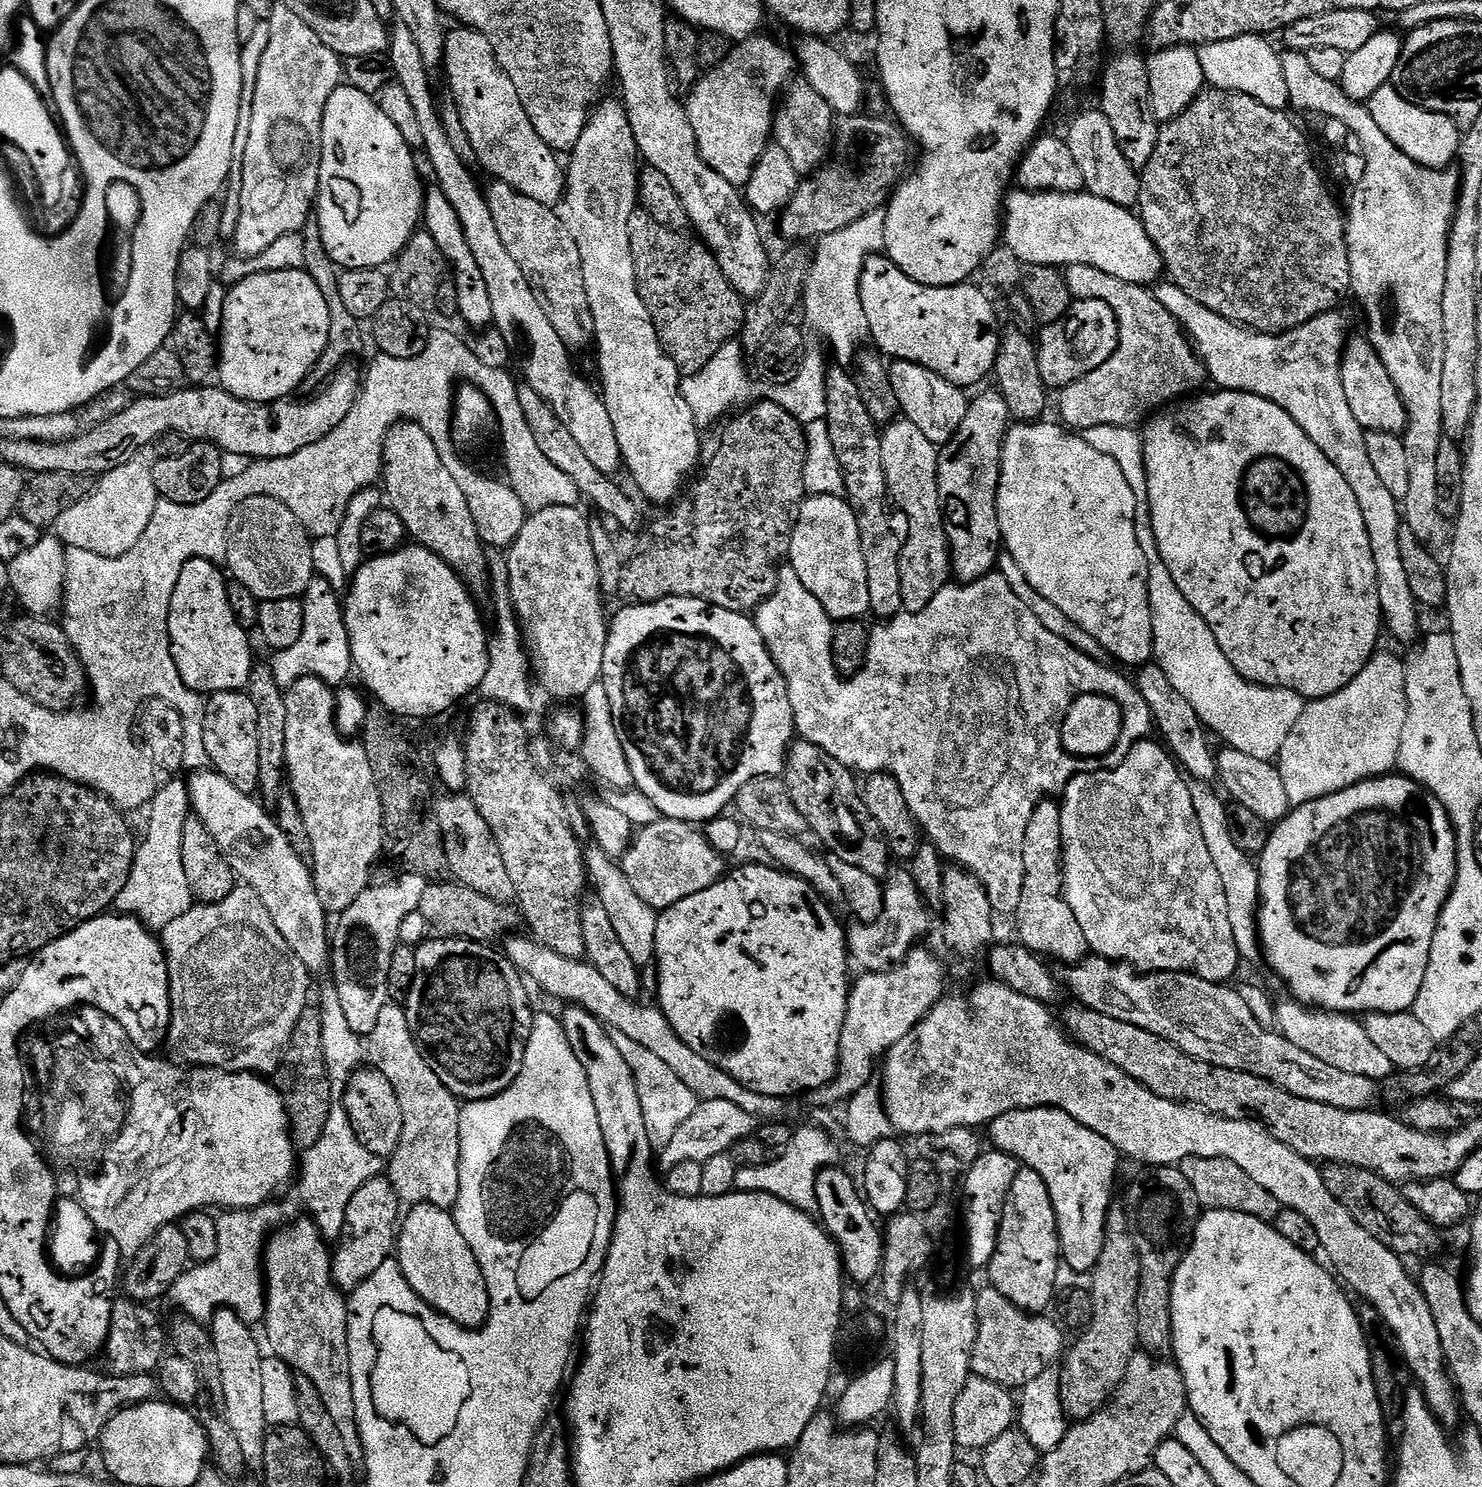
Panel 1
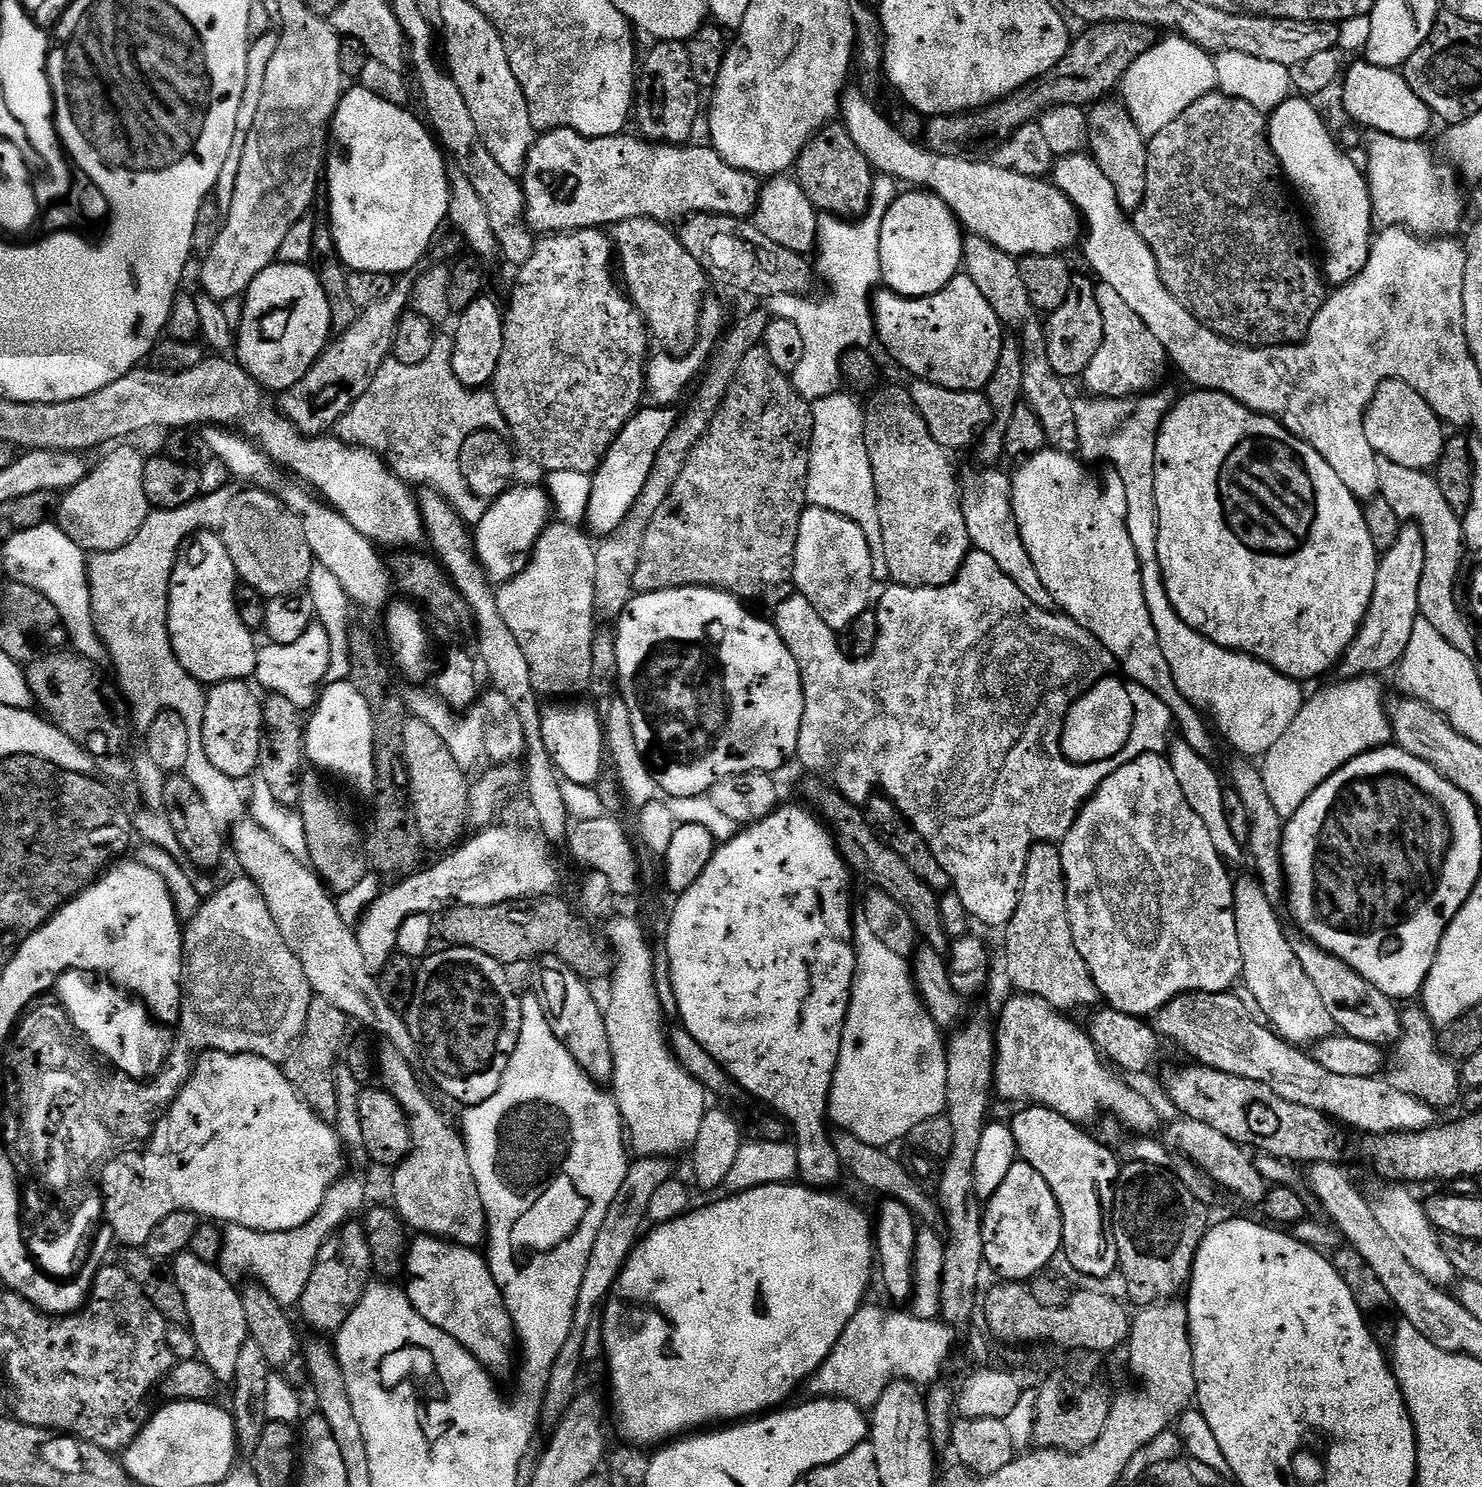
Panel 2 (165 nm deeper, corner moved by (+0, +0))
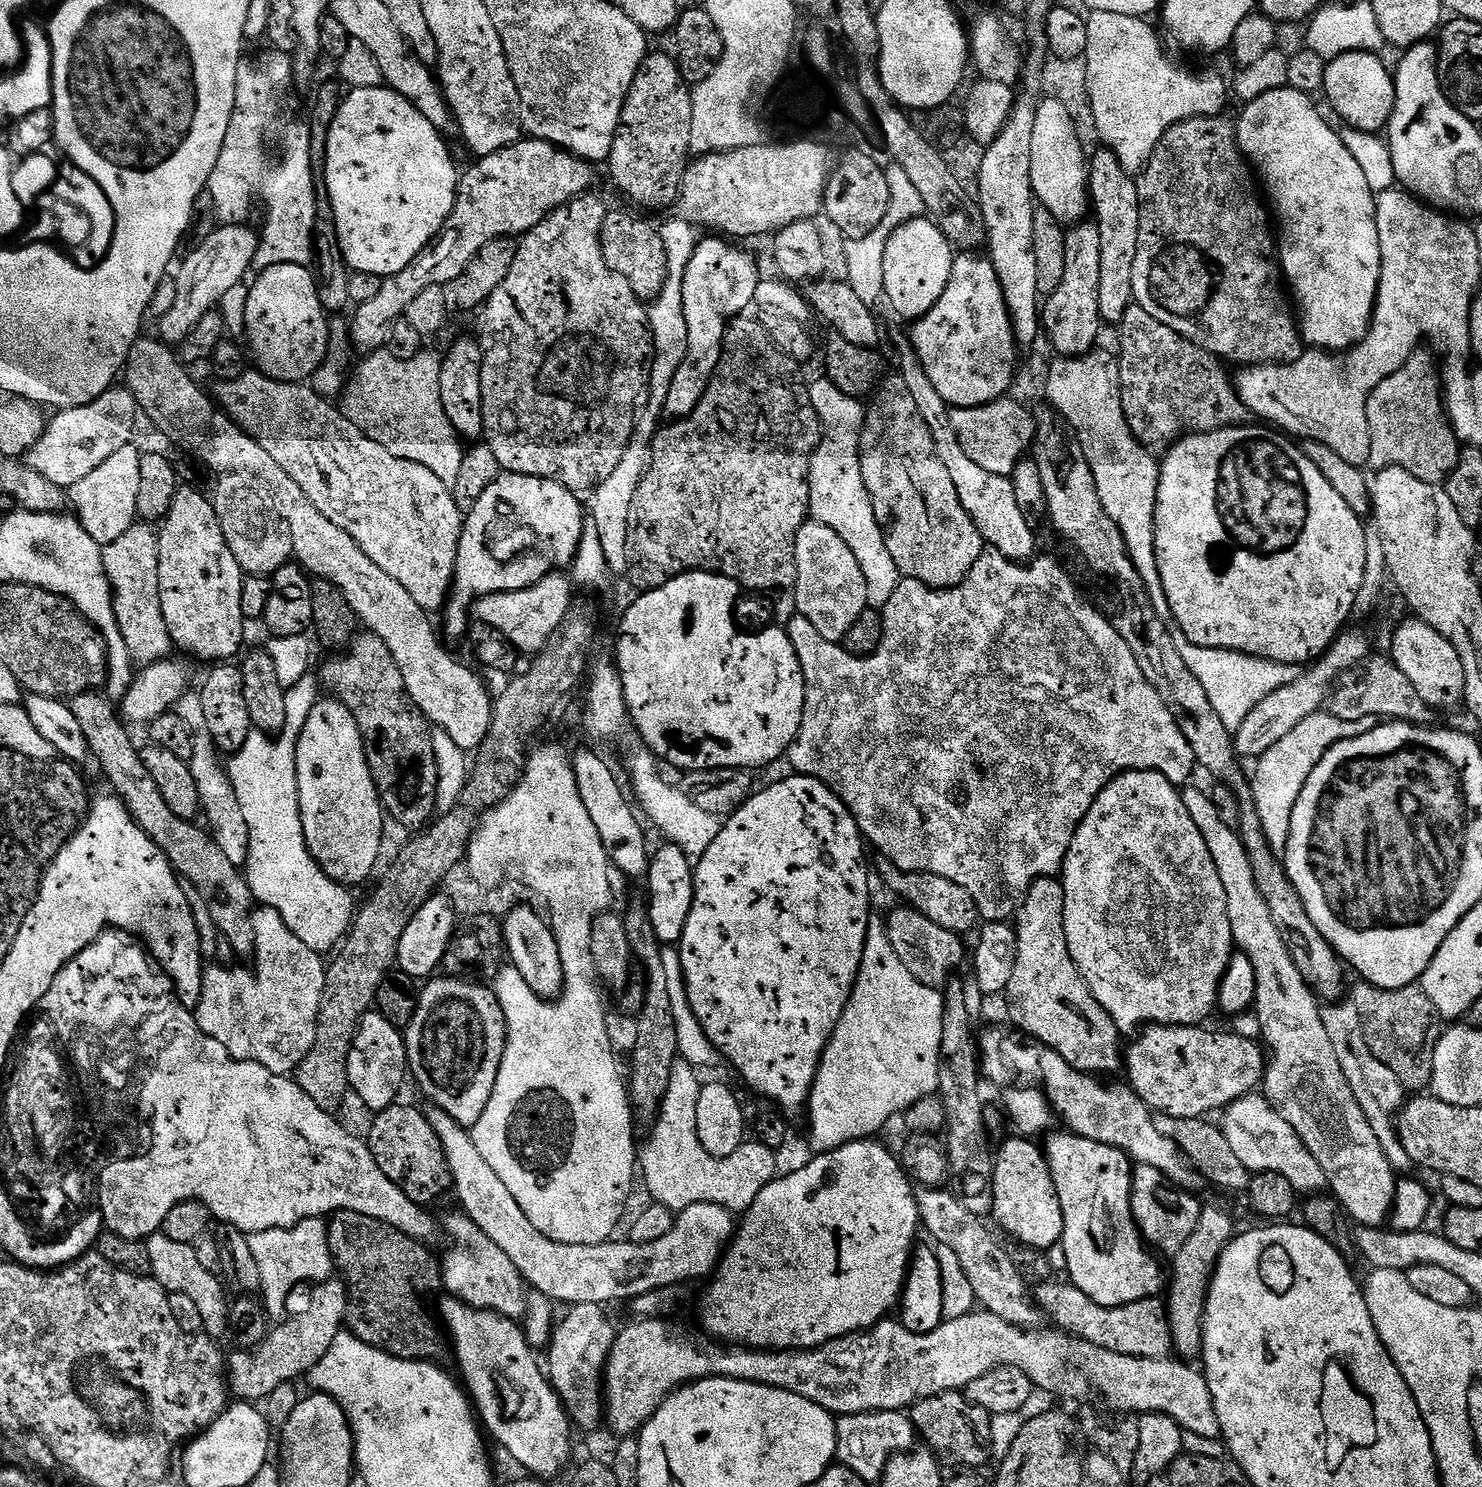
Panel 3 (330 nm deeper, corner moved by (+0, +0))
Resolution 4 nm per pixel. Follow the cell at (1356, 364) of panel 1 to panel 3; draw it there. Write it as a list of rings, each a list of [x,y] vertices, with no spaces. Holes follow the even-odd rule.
[[[1418,350],[1408,361],[1405,362],[1394,374],[1390,374],[1385,380],[1373,390],[1368,399],[1368,425],[1370,426],[1370,438],[1372,439],[1372,449],[1370,450],[1370,458],[1368,464],[1373,469],[1382,468],[1401,468],[1402,470],[1410,470],[1410,474],[1414,474],[1414,478],[1422,478],[1422,482],[1430,482],[1431,484],[1443,485],[1446,477],[1452,473],[1454,466],[1460,457],[1461,443],[1456,439],[1455,431],[1452,423],[1448,419],[1448,411],[1445,408],[1444,389],[1441,385],[1441,369],[1438,367],[1438,360],[1431,351]]]

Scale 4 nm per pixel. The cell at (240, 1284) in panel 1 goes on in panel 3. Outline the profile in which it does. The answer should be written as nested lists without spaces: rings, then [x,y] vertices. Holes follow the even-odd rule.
[[[319,1216],[298,1222],[292,1228],[251,1233],[248,1240],[261,1274],[258,1292],[269,1317],[280,1318],[285,1315],[284,1307],[299,1284],[304,1284],[307,1280],[319,1282],[333,1275],[334,1261],[328,1241],[328,1225]]]

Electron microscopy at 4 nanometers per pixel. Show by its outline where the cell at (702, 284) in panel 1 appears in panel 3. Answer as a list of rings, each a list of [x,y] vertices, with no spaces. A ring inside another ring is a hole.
[[[610,210],[606,214],[606,222],[602,222],[603,232],[600,245],[605,262],[612,270],[622,274],[630,286],[634,286],[634,294],[645,302],[652,302],[659,297],[668,276],[666,246],[660,237],[660,229],[654,223],[643,220],[635,211],[616,212]]]

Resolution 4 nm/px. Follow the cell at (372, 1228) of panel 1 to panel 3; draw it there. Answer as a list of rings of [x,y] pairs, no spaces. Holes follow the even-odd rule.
[[[329,1278],[315,1285],[308,1305],[292,1317],[281,1319],[256,1348],[229,1351],[226,1356],[226,1379],[231,1395],[240,1402],[260,1402],[278,1386],[307,1377],[345,1327],[348,1314],[348,1286],[340,1278]]]

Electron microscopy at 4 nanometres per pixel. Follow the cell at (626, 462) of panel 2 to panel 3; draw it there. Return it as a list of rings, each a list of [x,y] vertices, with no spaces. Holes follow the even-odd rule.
[[[708,234],[699,241],[694,250],[689,265],[685,268],[685,278],[682,282],[682,310],[686,318],[686,330],[688,341],[682,362],[674,374],[674,382],[670,382],[668,397],[664,403],[663,415],[668,418],[688,416],[702,402],[706,390],[712,381],[712,375],[718,370],[720,360],[724,357],[724,336],[728,332],[728,326],[738,316],[745,315],[755,305],[755,290],[758,289],[762,279],[760,268],[756,260],[748,252],[743,252],[739,243],[728,238],[721,238],[716,234]]]

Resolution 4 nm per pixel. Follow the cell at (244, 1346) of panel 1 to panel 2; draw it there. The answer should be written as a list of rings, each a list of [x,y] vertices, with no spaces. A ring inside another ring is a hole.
[[[190,1250],[176,1257],[170,1271],[176,1277],[178,1290],[182,1290],[186,1298],[188,1324],[194,1334],[194,1342],[198,1342],[199,1359],[210,1366],[221,1385],[231,1385],[236,1378],[242,1346],[246,1346],[250,1338],[241,1293],[216,1264],[207,1264],[202,1262],[202,1258],[194,1258]]]

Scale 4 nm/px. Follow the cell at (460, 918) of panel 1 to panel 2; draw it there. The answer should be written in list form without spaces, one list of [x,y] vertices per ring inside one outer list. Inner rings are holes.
[[[553,894],[537,899],[535,903],[449,908],[438,920],[439,939],[441,936],[445,940],[443,943],[453,948],[478,950],[478,954],[486,954],[505,966],[551,958],[570,966],[570,970],[574,970],[574,974],[578,974],[585,982],[607,981],[614,963],[611,947],[606,946],[601,937],[601,941],[596,937],[595,930],[590,926],[592,924],[579,911],[576,913],[566,901],[558,897]],[[532,904],[536,904],[536,908]]]

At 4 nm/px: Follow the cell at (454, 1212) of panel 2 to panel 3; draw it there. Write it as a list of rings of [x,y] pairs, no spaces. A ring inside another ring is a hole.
[[[463,1211],[442,1220],[442,1228],[452,1235],[452,1249],[442,1256],[442,1284],[455,1299],[475,1308],[485,1308],[517,1322],[528,1313],[529,1287],[518,1266],[478,1228]]]

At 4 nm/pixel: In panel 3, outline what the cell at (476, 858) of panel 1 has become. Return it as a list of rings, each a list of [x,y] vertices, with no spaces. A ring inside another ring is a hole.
[[[365,631],[353,639],[348,651],[352,652],[330,657],[324,669],[318,672],[318,679],[354,714],[385,813],[404,828],[423,829],[438,812],[439,778],[432,741],[433,725],[410,698],[406,682],[402,682],[402,670],[398,670],[398,662],[394,662],[394,654],[386,650],[382,638]]]

